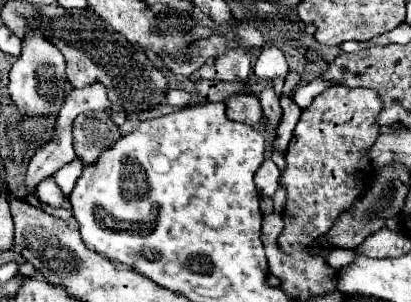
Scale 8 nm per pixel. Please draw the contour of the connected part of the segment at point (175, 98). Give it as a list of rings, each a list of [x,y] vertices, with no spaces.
[[[169,89],[165,94],[165,100],[170,105],[178,108],[184,108],[189,105],[191,95],[183,90]]]

